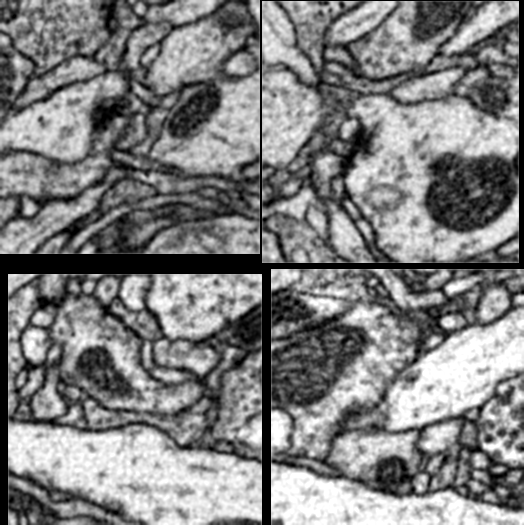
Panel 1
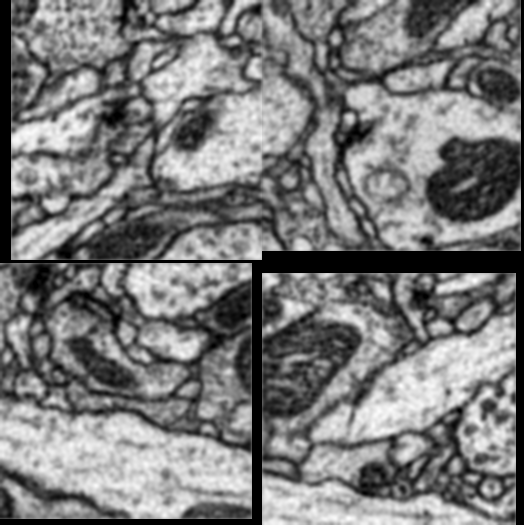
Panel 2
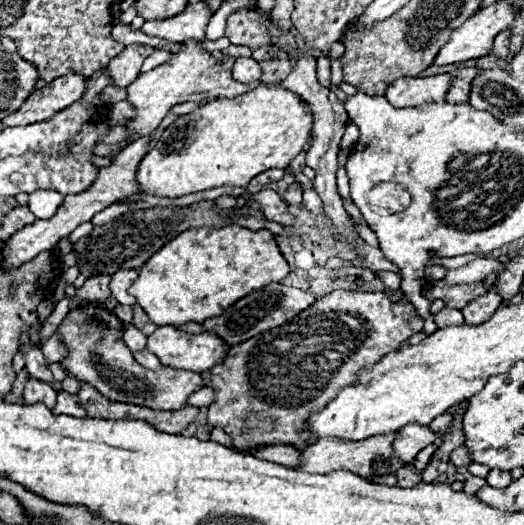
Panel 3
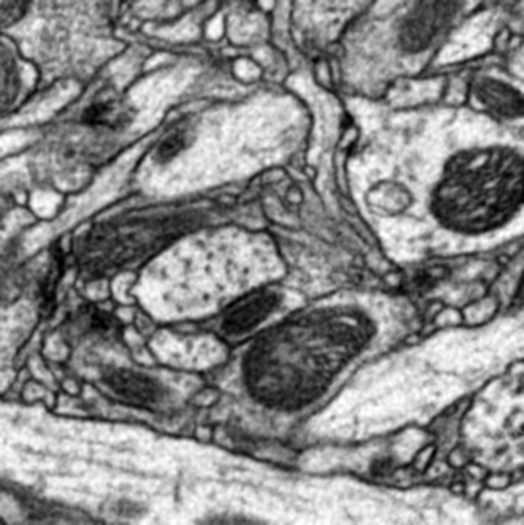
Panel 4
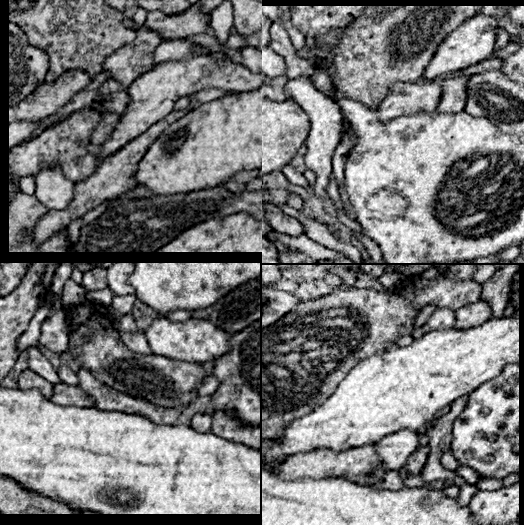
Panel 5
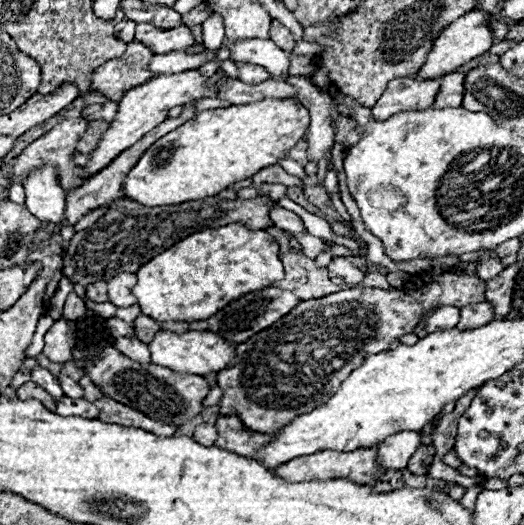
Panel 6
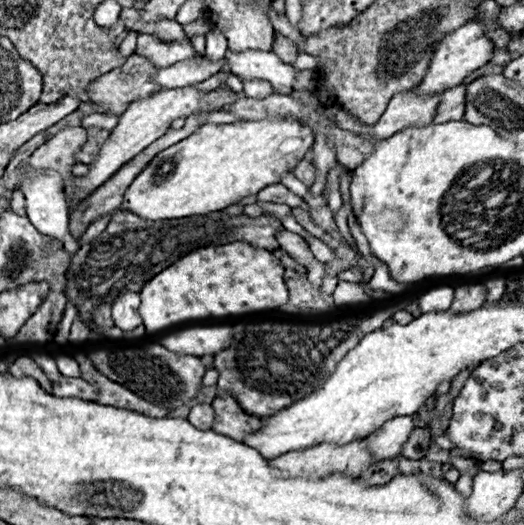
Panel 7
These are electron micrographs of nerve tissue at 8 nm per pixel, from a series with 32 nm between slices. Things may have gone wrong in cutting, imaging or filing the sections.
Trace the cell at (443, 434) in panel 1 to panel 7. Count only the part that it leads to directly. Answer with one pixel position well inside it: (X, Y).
(386, 443)

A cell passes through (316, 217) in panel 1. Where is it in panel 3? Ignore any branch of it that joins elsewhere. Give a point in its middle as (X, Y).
(313, 203)

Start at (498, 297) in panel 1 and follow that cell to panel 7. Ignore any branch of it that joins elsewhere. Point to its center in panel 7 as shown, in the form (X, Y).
(467, 299)

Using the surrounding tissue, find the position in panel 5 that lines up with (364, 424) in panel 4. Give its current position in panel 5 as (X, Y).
(358, 426)

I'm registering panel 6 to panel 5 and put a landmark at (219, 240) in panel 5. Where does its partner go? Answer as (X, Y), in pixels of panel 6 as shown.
(210, 251)

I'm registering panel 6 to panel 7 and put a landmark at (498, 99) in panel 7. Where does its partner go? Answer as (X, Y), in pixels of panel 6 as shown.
(495, 87)

